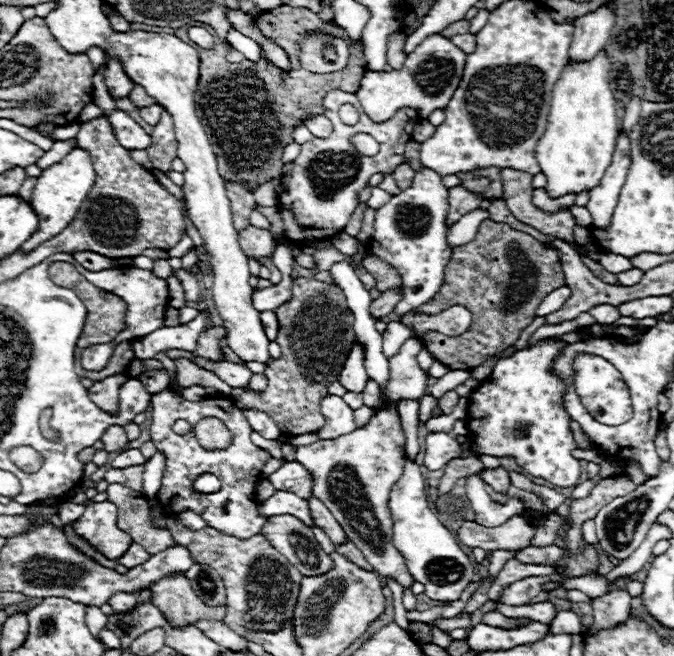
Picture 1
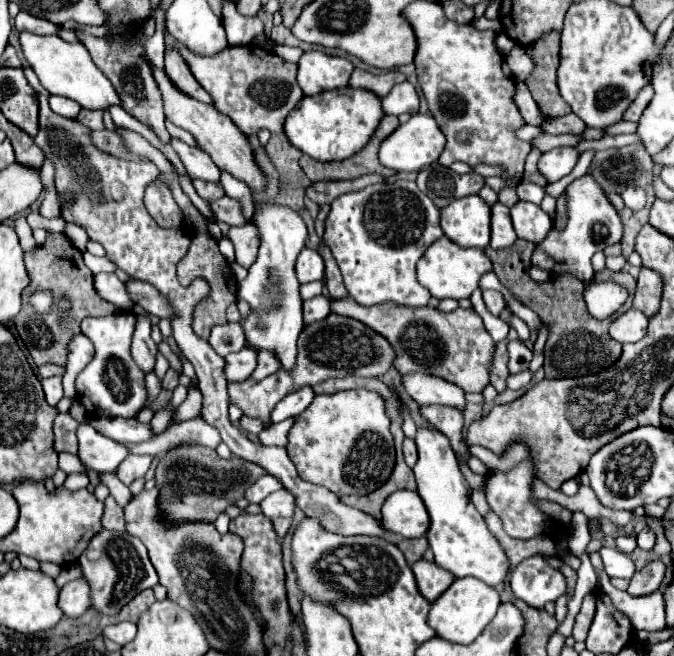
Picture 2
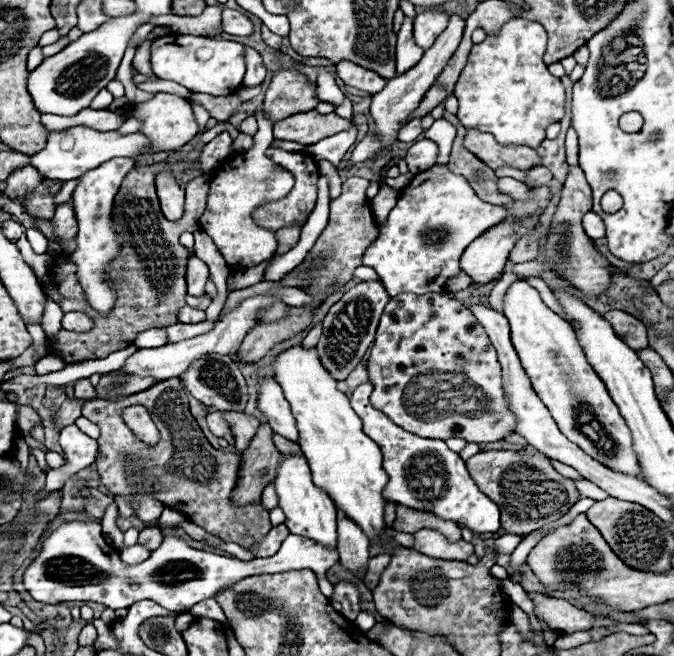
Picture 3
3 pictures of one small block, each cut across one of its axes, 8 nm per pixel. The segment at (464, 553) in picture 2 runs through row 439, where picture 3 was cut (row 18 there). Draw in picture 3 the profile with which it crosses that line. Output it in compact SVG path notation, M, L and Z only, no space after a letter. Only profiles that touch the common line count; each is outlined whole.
M428 10L414 18L414 42L428 50L438 34L444 30L444 22L448 22L448 14L442 10Z

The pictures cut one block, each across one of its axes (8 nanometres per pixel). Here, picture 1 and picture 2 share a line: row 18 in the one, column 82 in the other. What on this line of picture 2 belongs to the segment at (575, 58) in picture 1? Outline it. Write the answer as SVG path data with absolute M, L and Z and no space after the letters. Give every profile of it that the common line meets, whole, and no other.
M84 578L72 580L68 582L62 590L60 590L60 600L58 600L62 612L68 618L78 618L82 616L90 606L92 606L92 598L90 598L90 586Z

